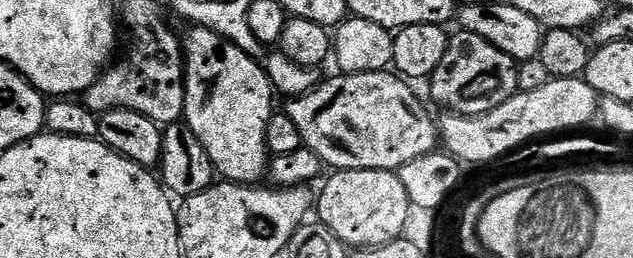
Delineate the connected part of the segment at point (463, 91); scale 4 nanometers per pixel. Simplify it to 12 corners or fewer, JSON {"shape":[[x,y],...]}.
{"shape":[[460,30],[430,79],[445,111],[478,116],[520,90],[518,64]]}

